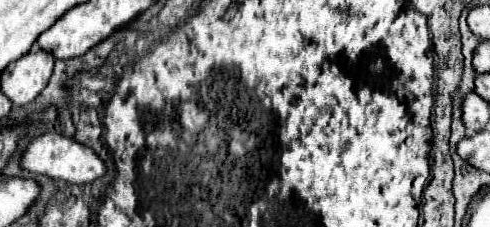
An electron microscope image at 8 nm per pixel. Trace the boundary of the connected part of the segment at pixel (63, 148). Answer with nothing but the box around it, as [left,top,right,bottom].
[21,132,107,184]

